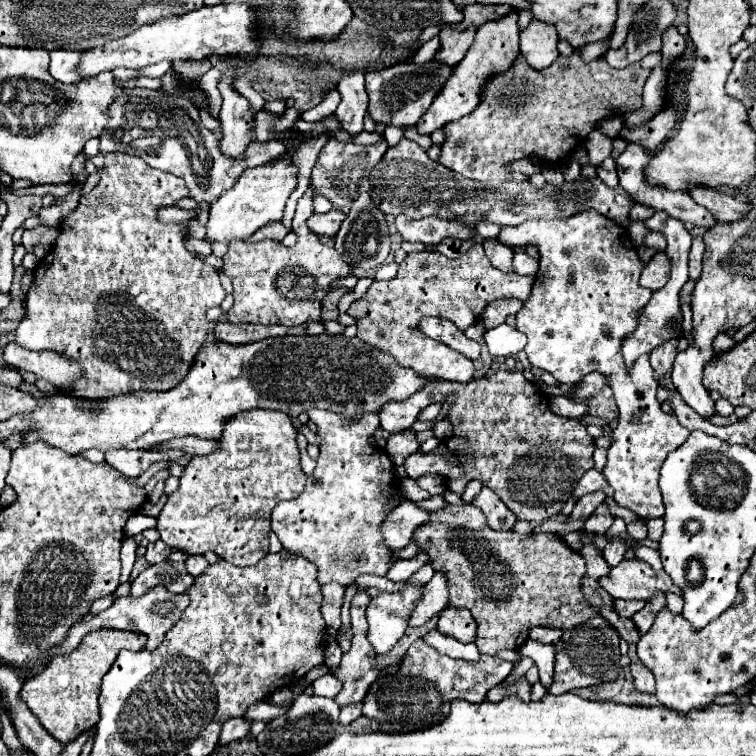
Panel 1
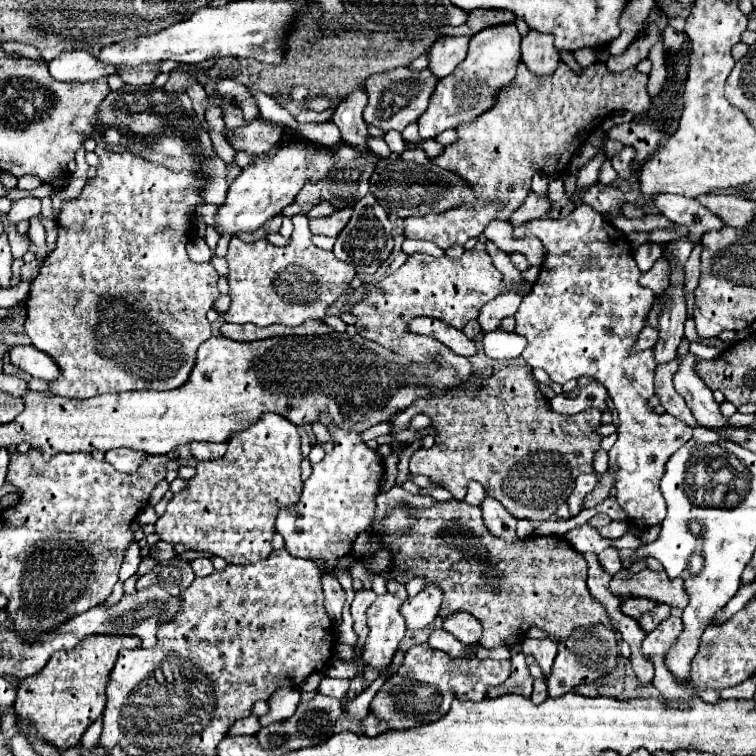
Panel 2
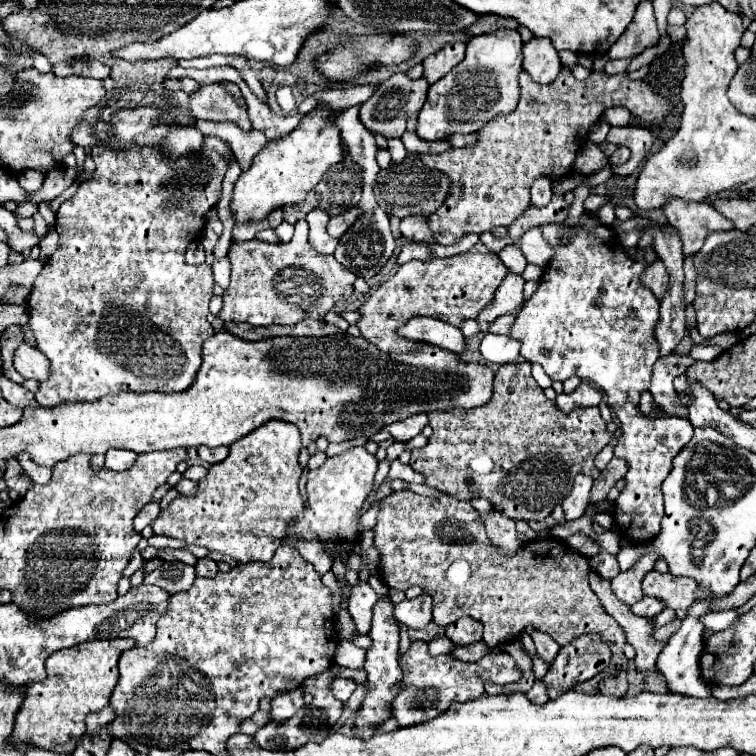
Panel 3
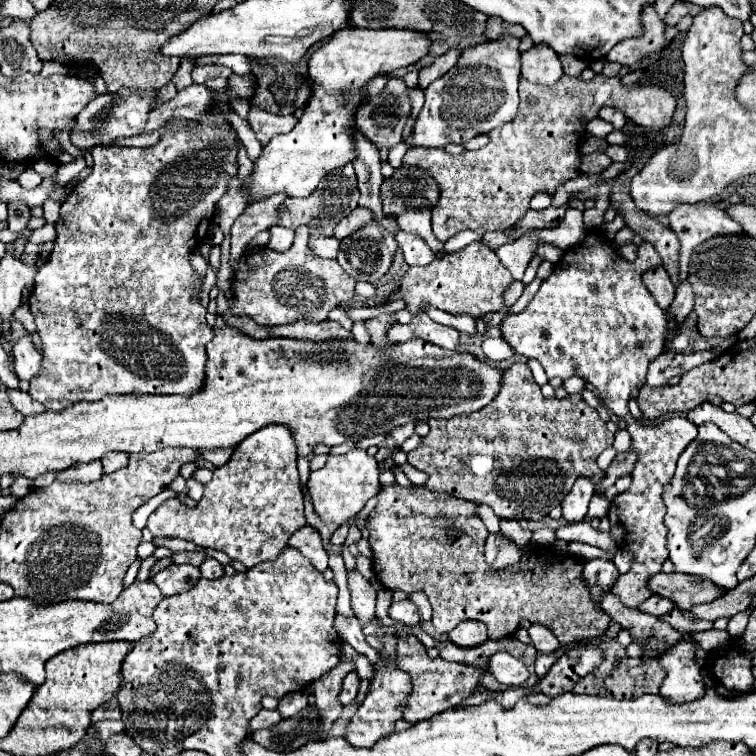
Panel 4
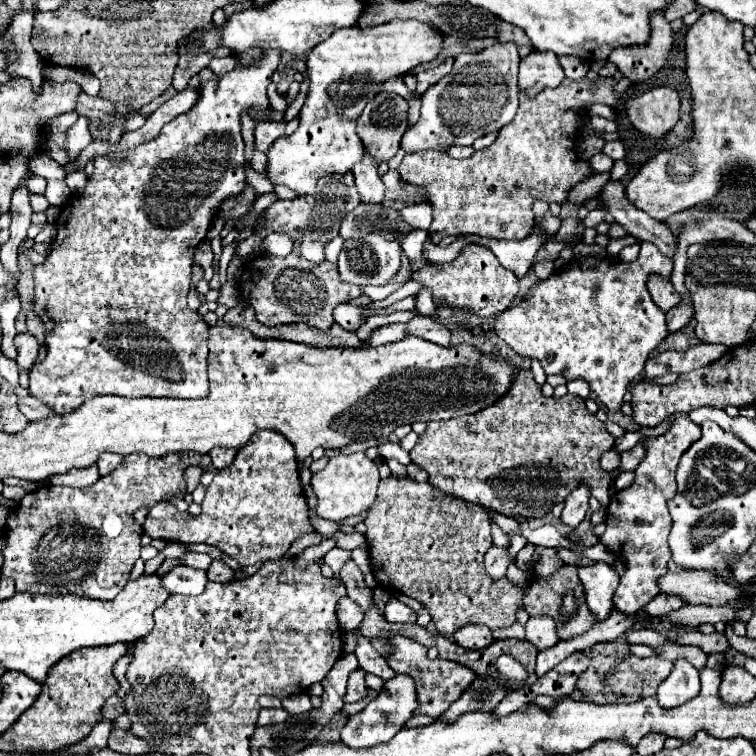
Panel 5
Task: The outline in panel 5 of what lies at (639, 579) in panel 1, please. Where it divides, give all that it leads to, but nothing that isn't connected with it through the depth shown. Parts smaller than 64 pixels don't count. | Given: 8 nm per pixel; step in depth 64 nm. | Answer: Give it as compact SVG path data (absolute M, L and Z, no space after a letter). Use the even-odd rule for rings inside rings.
M692 570L668 572L658 582L658 588L662 594L680 596L686 604L736 606L736 602L744 596L740 588L728 586L722 580L718 580L716 576L710 576L708 572L692 572Z

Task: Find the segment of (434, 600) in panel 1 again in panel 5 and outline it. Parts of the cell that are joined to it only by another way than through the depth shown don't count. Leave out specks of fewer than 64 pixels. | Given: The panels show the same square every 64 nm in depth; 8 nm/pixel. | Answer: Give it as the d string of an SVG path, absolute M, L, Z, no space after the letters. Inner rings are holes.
M392 598L388 604L386 604L386 610L384 610L384 616L388 622L416 622L416 614L410 606L406 606L404 602Z

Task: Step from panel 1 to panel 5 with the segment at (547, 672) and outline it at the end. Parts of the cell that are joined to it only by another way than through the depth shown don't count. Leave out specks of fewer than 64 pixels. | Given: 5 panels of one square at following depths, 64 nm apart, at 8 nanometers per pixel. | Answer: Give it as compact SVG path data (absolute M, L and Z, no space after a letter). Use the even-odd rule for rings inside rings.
M548 616L542 618L530 618L526 624L526 638L528 642L532 642L538 650L546 650L552 648L560 642L560 638L556 636L556 626L554 620Z

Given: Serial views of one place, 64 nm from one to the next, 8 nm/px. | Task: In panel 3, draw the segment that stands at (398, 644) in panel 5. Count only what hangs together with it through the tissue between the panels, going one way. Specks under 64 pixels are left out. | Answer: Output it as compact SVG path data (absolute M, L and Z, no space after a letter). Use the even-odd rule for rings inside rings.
M414 642L420 648L408 650L404 658L412 658L412 664L404 664L404 680L400 682L400 692L396 694L396 700L392 700L392 718L398 720L400 726L414 726L420 722L428 722L434 716L440 716L448 710L452 702L468 702L476 700L484 694L484 684L508 684L520 678L518 668L510 654L500 656L484 656L478 662L462 662L448 654L444 656L432 656L428 652L426 642Z

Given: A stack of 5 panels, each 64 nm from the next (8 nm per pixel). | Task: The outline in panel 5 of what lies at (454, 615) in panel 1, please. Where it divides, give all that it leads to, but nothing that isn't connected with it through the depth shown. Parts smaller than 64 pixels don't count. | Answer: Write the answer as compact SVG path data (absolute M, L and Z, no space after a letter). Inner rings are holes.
M466 624L466 628L458 628L452 638L456 644L468 650L480 650L494 640L492 632L484 628L484 624Z

